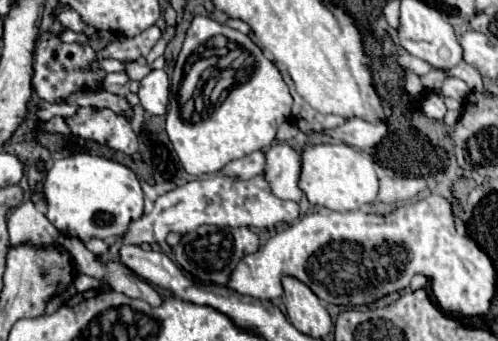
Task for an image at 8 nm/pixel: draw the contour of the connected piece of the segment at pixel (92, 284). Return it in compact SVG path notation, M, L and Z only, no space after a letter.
M78 275L78 277L74 279L74 287L76 287L76 291L88 291L88 289L98 289L98 287L100 287L102 283L104 283L104 281L92 279L92 277L88 277L88 275Z

